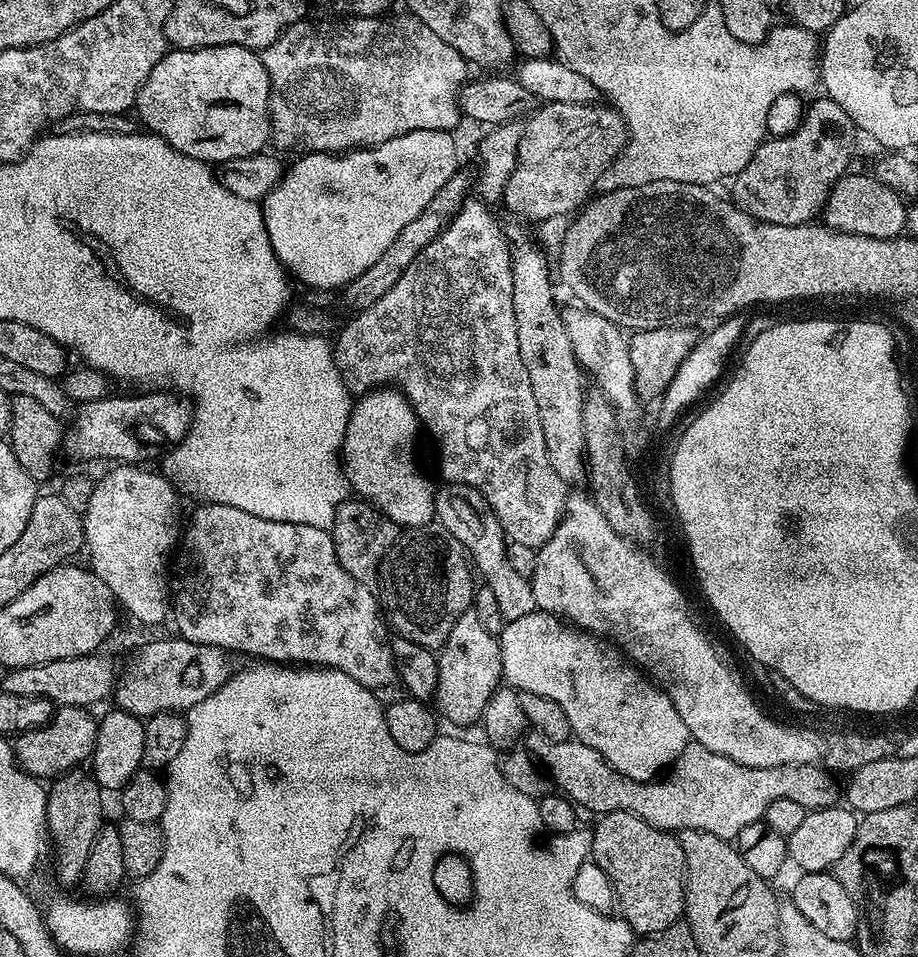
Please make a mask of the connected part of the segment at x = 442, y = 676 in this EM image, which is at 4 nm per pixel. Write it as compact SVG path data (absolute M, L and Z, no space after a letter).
M475 610L463 612L454 622L454 630L438 649L438 686L434 697L434 708L441 717L452 724L472 724L481 719L486 710L486 702L501 687L504 667L500 642L497 636L490 634Z

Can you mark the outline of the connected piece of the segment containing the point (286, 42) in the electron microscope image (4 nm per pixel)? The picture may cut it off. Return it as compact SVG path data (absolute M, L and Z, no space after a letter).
M384 14L378 16L348 16L336 20L333 24L311 24L308 18L292 24L283 32L269 48L263 49L264 65L268 71L268 77L272 83L270 90L270 102L268 109L272 111L272 135L273 145L285 148L291 154L307 154L309 152L331 152L339 154L351 152L357 148L372 148L375 144L390 142L390 138L398 138L402 134L410 134L414 130L438 130L439 132L452 132L462 121L460 110L460 89L470 80L468 68L469 61L465 60L450 42L442 42L426 22L422 22L417 16L403 14L404 16L392 16Z

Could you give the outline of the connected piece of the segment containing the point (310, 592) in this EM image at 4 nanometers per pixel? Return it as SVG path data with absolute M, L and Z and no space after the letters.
M201 503L197 508L200 509L189 520L187 517L186 527L178 544L178 555L174 560L174 587L170 592L170 616L173 621L176 619L176 628L180 631L177 632L179 639L198 642L202 646L223 648L229 654L241 652L244 656L256 656L252 658L260 662L275 662L285 666L333 668L342 674L350 674L354 682L373 690L381 690L380 688L386 687L387 684L397 683L398 664L392 654L390 628L382 615L377 595L369 585L358 582L353 576L346 574L346 570L342 570L329 529L302 526L294 522L270 522L266 518L246 514L246 510L238 510L238 506Z

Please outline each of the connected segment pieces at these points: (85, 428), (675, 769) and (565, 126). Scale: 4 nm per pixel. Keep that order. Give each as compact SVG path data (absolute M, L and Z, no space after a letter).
M148 390L143 394L136 394L140 396L116 396L116 394L110 394L105 400L99 400L98 402L86 402L79 405L75 409L74 415L71 417L72 425L67 425L66 435L62 441L63 451L69 452L76 460L112 460L108 462L119 462L121 464L136 464L137 462L148 462L151 456L159 457L165 450L180 444L182 438L188 433L188 428L192 425L194 419L194 408L191 403L185 397L171 391L171 390Z
M529 731L526 748L546 769L553 785L577 809L584 811L585 808L595 814L625 812L665 832L697 828L729 842L735 841L746 826L763 820L766 806L778 802L778 798L791 798L811 810L833 807L839 801L836 799L842 796L841 785L840 788L836 785L837 777L816 764L787 764L773 768L742 766L695 742L690 742L667 771L655 780L626 778L626 774L609 766L598 750L575 738L554 742L546 738L546 734Z
M595 102L570 105L544 104L523 125L516 165L504 187L502 204L516 216L539 222L555 216L571 217L593 195L602 170L609 168L624 150L628 126L611 106Z

